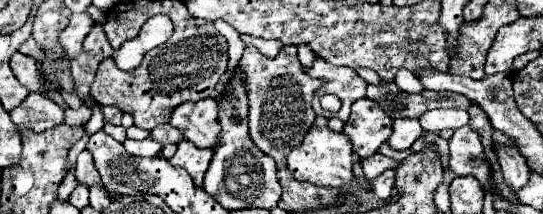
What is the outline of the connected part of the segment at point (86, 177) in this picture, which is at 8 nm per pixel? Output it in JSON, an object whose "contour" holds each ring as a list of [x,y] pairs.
{"contour":[[[86,149],[78,155],[76,177],[78,177],[78,183],[82,183],[82,185],[94,185],[94,183],[98,183],[102,187],[102,181],[100,181],[100,175],[98,175],[96,167],[94,167],[92,155]]]}

